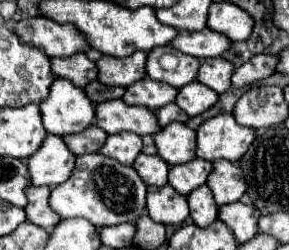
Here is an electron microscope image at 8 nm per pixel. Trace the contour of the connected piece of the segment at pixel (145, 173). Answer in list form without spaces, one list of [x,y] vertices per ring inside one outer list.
[[[143,153],[137,155],[137,159],[133,161],[133,169],[139,173],[139,177],[147,185],[163,187],[167,183],[169,165],[165,161],[161,161],[157,155],[143,155]]]

